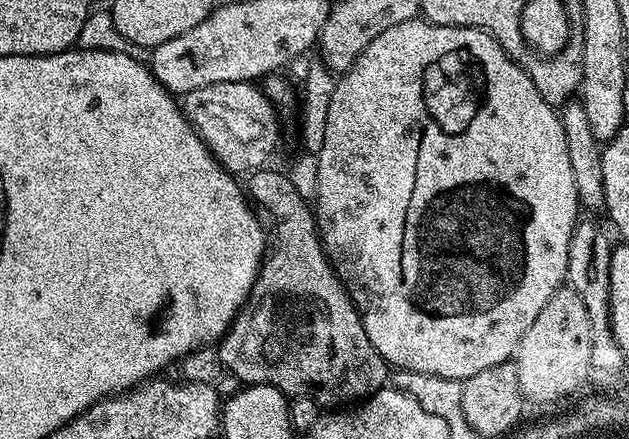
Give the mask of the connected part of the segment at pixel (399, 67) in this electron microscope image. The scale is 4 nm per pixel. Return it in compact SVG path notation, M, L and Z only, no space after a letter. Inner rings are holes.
M417 17L410 21L402 21L402 25L394 25L379 33L374 41L370 41L366 49L357 56L352 67L343 72L335 80L335 87L330 97L329 112L326 116L326 137L322 144L322 151L315 156L316 161L316 194L314 196L314 214L316 216L316 230L320 233L320 243L328 254L328 261L336 271L337 277L348 290L348 296L352 298L352 304L360 312L360 320L366 329L366 337L370 337L370 345L378 349L384 362L393 368L402 371L413 371L414 373L430 373L434 377L446 377L447 379L466 380L474 377L474 373L482 373L482 369L490 369L499 363L509 362L515 356L526 329L534 325L538 313L554 293L565 286L568 277L568 258L570 257L570 237L574 233L581 214L580 198L578 189L574 185L574 172L570 166L570 149L566 145L566 133L562 129L562 121L557 108L549 105L534 89L534 81L529 77L527 71L520 64L514 62L506 52L500 48L498 41L487 31L478 27L447 27L430 23L423 17Z

